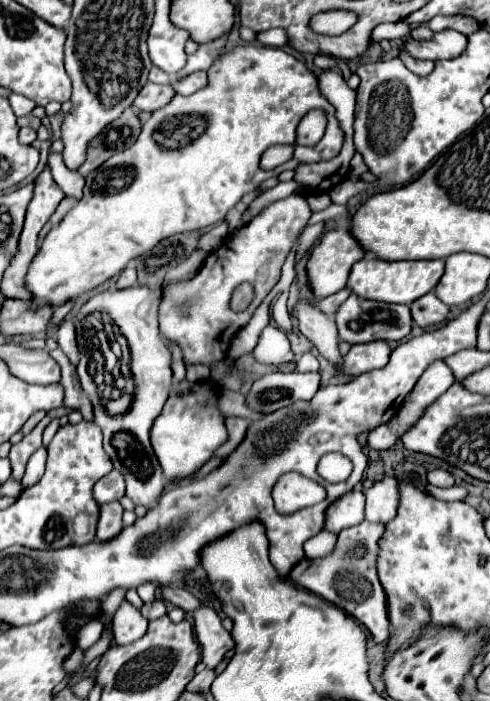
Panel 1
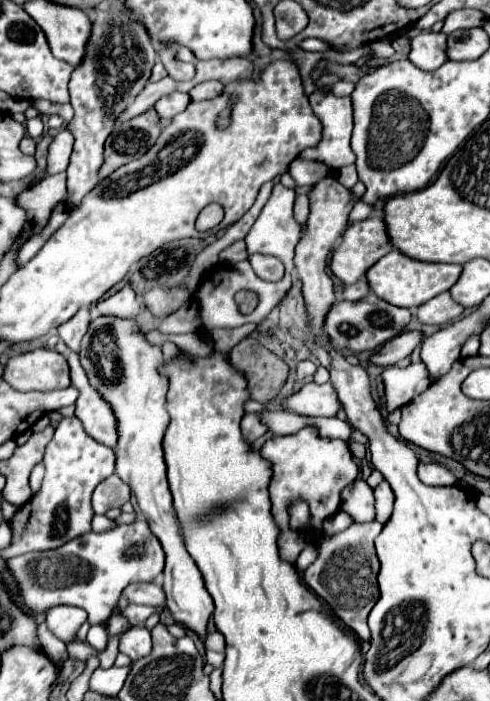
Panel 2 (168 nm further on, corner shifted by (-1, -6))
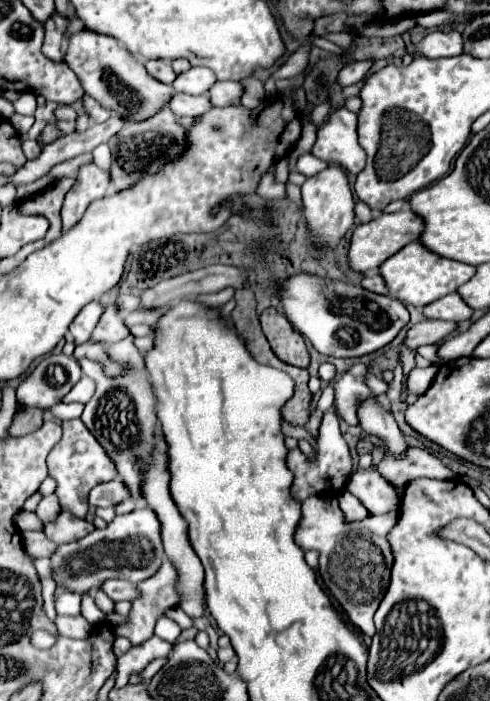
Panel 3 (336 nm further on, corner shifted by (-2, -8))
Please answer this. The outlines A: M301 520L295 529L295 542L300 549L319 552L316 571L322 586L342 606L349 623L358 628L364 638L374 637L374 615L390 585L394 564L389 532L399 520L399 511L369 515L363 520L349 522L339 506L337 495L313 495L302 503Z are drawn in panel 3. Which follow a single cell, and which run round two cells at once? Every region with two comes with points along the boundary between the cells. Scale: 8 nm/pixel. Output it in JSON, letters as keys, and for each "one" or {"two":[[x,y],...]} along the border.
{"A":"one"}

